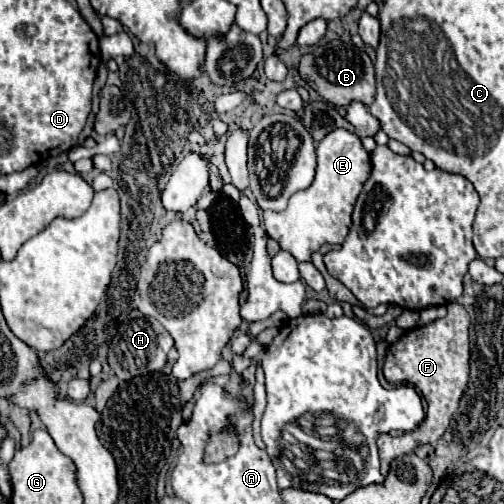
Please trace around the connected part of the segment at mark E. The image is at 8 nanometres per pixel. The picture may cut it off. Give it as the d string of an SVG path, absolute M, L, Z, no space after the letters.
M347 129L331 131L331 135L327 135L317 145L317 175L313 185L305 191L295 193L289 199L285 211L263 213L267 235L275 239L283 251L289 251L297 261L311 261L311 255L319 251L323 243L341 245L349 235L353 205L369 175L371 159L361 139Z

